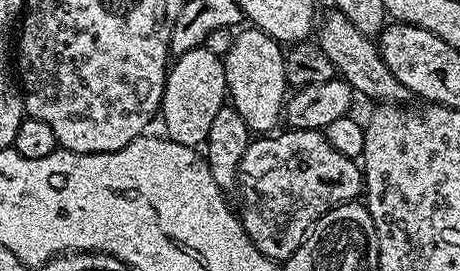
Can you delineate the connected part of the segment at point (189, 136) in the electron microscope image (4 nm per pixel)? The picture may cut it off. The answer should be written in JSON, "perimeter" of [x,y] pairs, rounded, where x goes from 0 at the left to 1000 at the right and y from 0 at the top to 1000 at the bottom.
{"perimeter":[[[448,170],[402,185],[402,199],[370,225],[354,321],[350,443],[354,428],[352,483],[361,513],[422,550],[448,535],[454,465],[463,465],[463,435],[496,369],[485,210],[463,199]]]}

